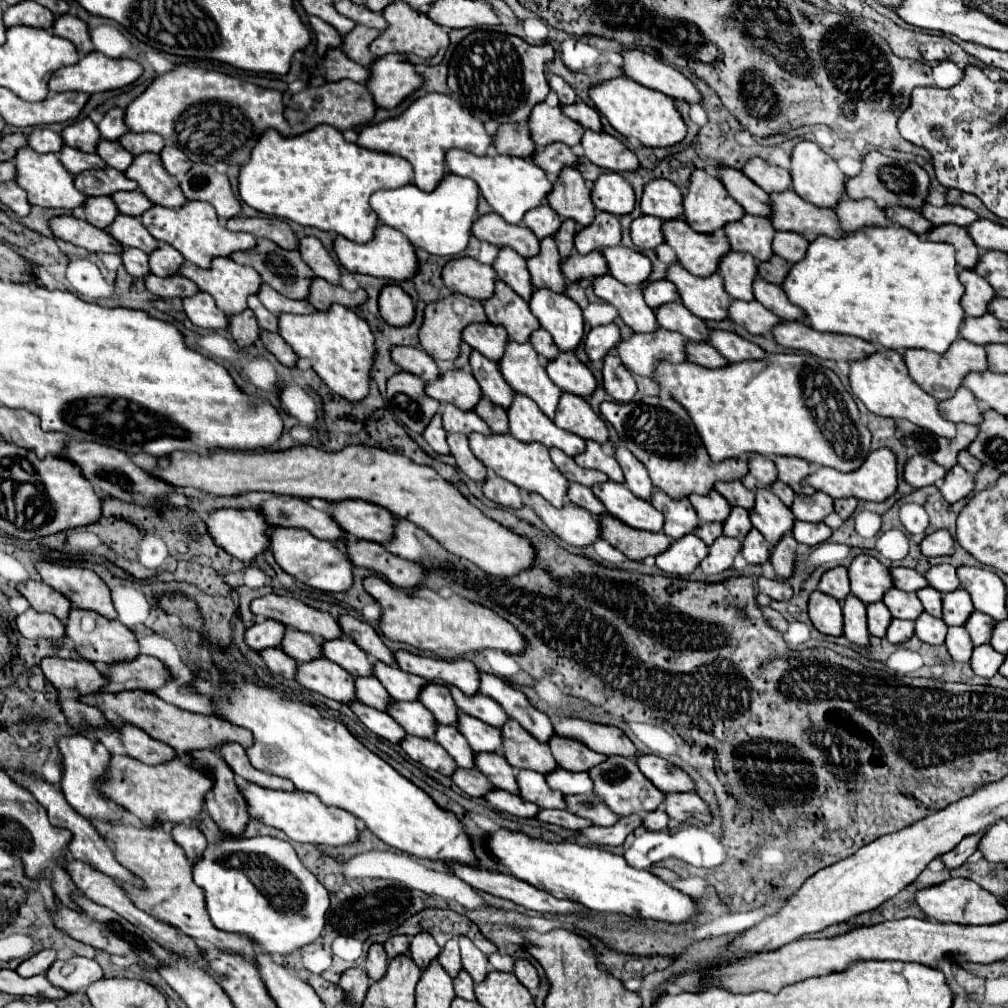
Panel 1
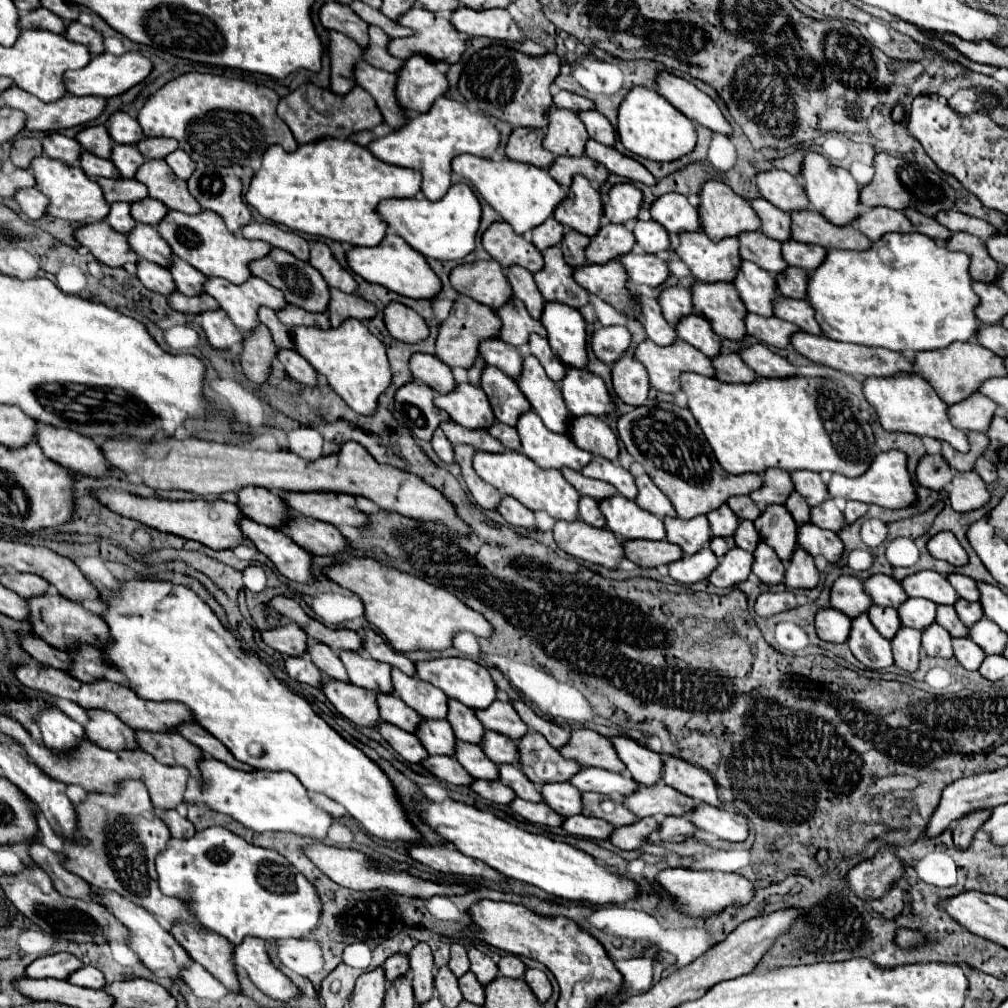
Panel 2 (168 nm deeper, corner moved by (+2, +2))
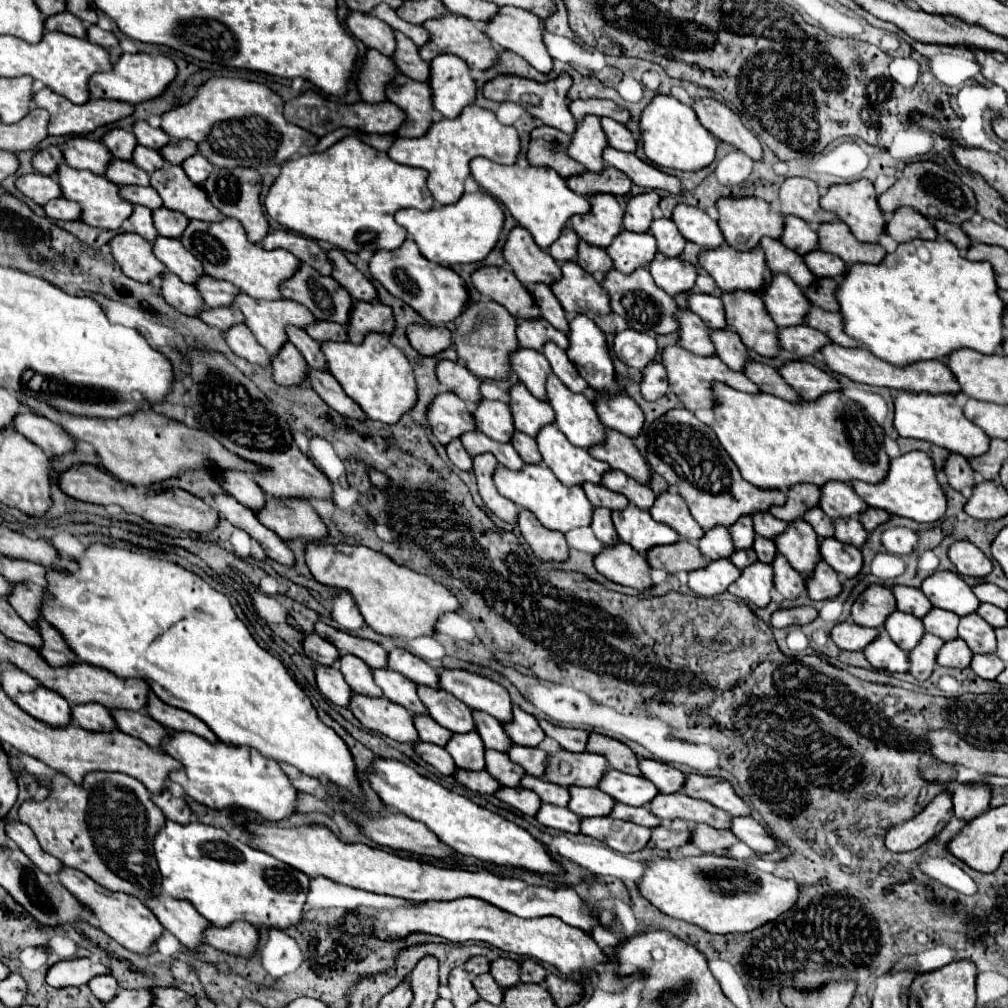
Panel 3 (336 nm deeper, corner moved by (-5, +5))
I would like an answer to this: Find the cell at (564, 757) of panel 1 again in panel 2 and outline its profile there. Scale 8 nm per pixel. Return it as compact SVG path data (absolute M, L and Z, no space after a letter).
M579 729L571 733L571 741L561 749L561 755L575 759L585 767L601 767L615 773L623 773L625 765L617 757L617 751L611 745L611 739L589 731Z

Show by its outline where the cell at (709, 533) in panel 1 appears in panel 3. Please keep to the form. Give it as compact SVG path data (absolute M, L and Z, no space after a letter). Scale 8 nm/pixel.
M748 548L748 550L734 550L732 556L730 556L730 562L736 564L738 568L744 568L744 566L756 562L756 552L752 548Z

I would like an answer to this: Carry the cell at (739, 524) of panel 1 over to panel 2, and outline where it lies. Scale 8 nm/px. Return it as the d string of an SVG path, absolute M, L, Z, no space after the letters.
M741 521L739 527L737 527L737 533L735 533L737 547L753 553L753 549L757 547L757 541L759 541L759 533L755 531L753 523L751 521Z

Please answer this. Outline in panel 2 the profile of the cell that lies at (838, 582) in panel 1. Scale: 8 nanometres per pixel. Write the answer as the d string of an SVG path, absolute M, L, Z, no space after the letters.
M843 575L831 589L831 607L853 619L861 613L867 613L869 607L873 607L873 599L869 597L869 593L865 593L861 579Z

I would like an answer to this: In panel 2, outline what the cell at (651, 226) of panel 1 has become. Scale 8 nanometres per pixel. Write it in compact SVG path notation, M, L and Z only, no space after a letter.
M637 221L635 225L635 237L637 243L647 251L647 253L659 253L659 251L667 251L671 241L669 241L669 233L663 225L659 225L657 221Z

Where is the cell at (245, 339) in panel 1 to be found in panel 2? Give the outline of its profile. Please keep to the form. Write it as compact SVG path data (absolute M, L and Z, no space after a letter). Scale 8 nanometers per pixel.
M259 325L255 333L251 333L243 343L241 365L245 377L257 385L263 385L271 375L271 363L277 357L277 351L279 349L275 347L269 329L265 325Z

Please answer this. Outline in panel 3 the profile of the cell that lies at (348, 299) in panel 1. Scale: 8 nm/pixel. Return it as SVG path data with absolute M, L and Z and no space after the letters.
M352 300L352 312L346 324L348 340L352 344L360 344L366 332L390 334L392 330L394 330L394 318L390 306L384 306L380 302L372 304L372 302Z

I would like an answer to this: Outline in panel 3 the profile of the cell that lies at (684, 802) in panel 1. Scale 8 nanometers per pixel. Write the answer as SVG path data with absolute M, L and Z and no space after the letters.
M752 816L732 818L730 830L732 830L732 834L736 838L740 838L742 842L746 842L754 852L772 852L776 848L776 840Z

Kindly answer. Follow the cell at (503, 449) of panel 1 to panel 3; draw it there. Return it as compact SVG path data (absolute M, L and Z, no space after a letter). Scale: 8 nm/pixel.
M526 464L522 470L512 472L504 466L498 466L494 470L494 484L498 492L506 498L510 498L514 504L528 508L534 512L534 516L552 530L568 532L578 526L590 526L592 522L592 504L588 502L582 486L564 486L546 466L542 464Z

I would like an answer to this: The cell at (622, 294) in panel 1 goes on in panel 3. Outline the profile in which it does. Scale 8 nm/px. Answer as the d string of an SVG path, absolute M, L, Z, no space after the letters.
M678 310L674 318L678 322L678 344L682 348L700 356L714 354L714 346L708 338L708 326L704 326L696 314L692 314L690 310Z

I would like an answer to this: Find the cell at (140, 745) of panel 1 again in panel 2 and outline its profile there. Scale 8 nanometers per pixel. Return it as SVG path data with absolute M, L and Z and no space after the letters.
M91 709L87 711L87 715L89 715L89 723L85 725L85 737L91 743L109 751L137 749L133 729L127 727L121 719L113 717L113 713Z

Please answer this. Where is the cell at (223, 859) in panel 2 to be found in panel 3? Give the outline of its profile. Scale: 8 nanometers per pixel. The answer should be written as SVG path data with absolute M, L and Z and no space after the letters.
M168 820L156 836L154 850L164 892L188 900L216 928L246 920L258 928L284 930L302 920L310 878L258 848L232 840L222 828L200 822L180 826Z

